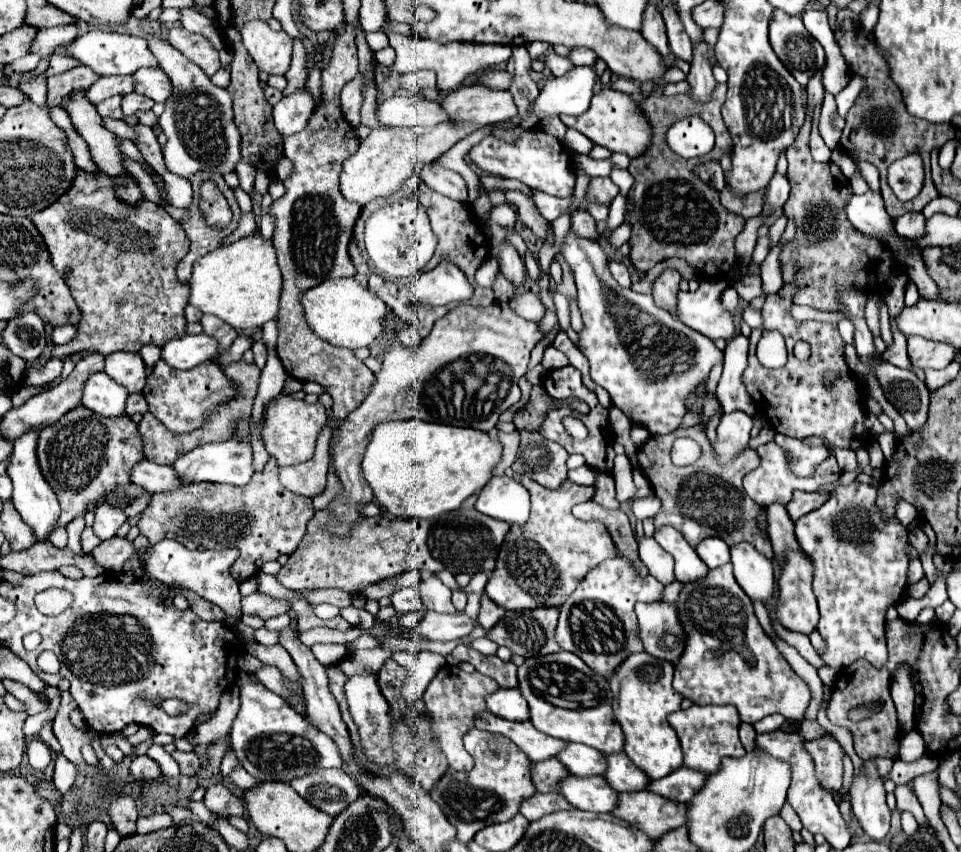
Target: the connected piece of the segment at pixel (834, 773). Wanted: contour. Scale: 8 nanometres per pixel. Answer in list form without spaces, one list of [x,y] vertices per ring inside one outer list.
[[[832,738],[804,742],[804,750],[814,760],[814,772],[824,790],[838,794],[842,790],[842,748]]]

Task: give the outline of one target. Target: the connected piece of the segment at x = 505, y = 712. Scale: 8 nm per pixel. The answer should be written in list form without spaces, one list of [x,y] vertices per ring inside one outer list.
[[[500,688],[486,698],[486,708],[504,720],[528,720],[528,704],[518,688]]]

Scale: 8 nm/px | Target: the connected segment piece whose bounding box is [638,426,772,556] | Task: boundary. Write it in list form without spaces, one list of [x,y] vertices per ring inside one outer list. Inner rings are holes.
[[[692,426],[692,428],[678,428],[666,436],[650,436],[638,448],[638,462],[640,462],[644,476],[650,480],[654,494],[662,502],[660,512],[654,516],[656,528],[664,526],[664,524],[674,526],[686,538],[686,542],[690,546],[698,546],[700,540],[704,540],[704,538],[718,536],[728,546],[748,542],[758,552],[764,550],[764,552],[768,552],[768,556],[772,556],[770,554],[772,550],[766,550],[766,548],[772,548],[770,538],[766,536],[764,530],[760,530],[760,526],[756,522],[756,516],[762,512],[762,508],[756,502],[752,502],[752,498],[748,498],[748,494],[744,494],[744,486],[742,486],[744,474],[752,472],[760,464],[760,456],[756,454],[756,450],[746,448],[736,458],[736,462],[722,466],[716,462],[714,450],[712,450],[706,434],[698,426]],[[678,436],[688,436],[692,440],[696,440],[702,448],[702,456],[694,464],[684,466],[684,468],[674,466],[670,460],[672,442]]]

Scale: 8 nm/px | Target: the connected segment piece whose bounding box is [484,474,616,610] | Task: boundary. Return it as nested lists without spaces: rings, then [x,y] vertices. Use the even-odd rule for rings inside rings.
[[[524,474],[518,476],[518,482],[526,486],[532,498],[530,520],[510,526],[484,594],[506,610],[560,606],[588,570],[616,556],[614,542],[600,522],[582,522],[572,516],[572,506],[594,498],[592,488],[566,480],[560,490],[548,490]],[[542,556],[548,556],[550,562],[542,562]]]

